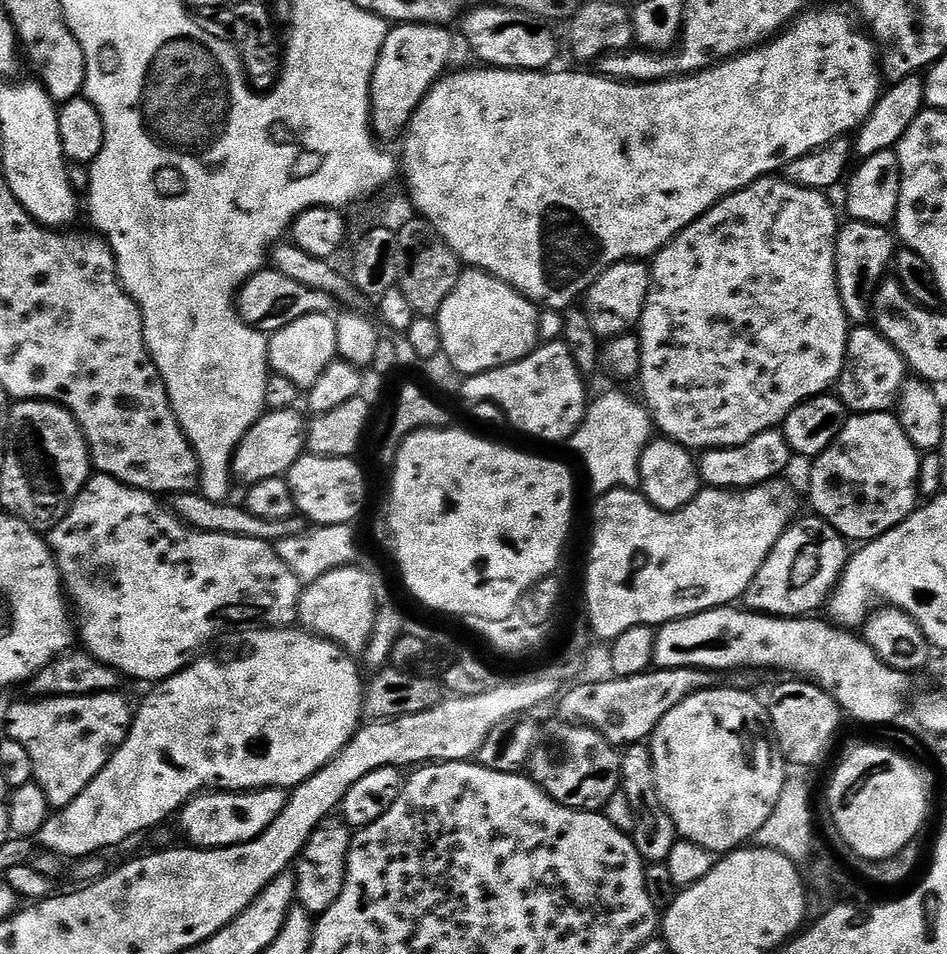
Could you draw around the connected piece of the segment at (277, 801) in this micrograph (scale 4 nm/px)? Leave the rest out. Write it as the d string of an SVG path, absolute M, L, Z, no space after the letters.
M258 788L250 792L208 790L197 794L180 809L178 821L189 845L194 848L229 848L258 838L282 814L288 792L282 788Z

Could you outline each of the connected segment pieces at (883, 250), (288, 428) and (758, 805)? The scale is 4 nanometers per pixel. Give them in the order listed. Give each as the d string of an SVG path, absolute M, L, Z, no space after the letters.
M852 220L836 233L836 281L849 321L856 326L869 323L872 296L889 275L898 251L898 240L885 225Z
M287 408L277 412L265 411L260 421L244 435L232 458L232 479L237 485L251 486L258 482L264 482L266 478L287 477L294 462L298 462L298 458L305 455L306 452L306 420L298 413L296 408Z
M717 686L708 688L705 692L696 692L693 696L687 696L681 704L674 706L674 710L670 710L670 714L666 714L666 718L662 718L662 722L658 722L658 726L650 737L650 747L652 749L652 765L654 766L658 798L666 810L666 814L670 814L670 818L674 822L677 837L681 840L694 842L714 854L735 852L737 848L747 845L749 841L756 838L762 826L767 824L767 819L770 818L774 806L778 803L778 798L781 797L782 786L786 779L786 772L784 772L786 761L780 755L780 749L777 748L772 735L772 725L768 722L768 710L765 701L761 697L759 700L758 697L751 696L748 692L739 692L736 688Z

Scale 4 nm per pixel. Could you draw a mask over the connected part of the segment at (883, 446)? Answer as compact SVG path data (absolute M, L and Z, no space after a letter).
M891 411L849 415L838 438L811 461L811 511L834 526L845 541L877 540L916 511L921 457Z

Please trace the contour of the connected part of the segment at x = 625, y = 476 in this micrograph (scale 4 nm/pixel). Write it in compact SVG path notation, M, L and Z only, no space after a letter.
M608 392L591 401L584 421L574 433L570 447L584 459L588 480L596 494L612 492L615 488L640 487L640 459L642 450L654 438L654 425L647 407L639 399L624 392Z

